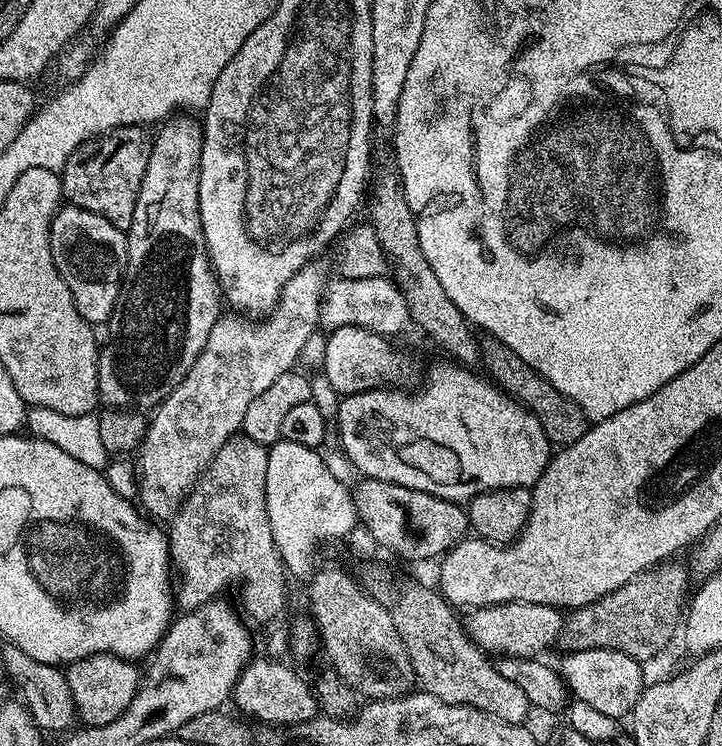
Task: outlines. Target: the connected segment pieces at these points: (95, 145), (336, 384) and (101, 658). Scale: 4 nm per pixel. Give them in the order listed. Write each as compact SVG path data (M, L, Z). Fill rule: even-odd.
M131 124L105 132L103 136L76 149L75 156L62 169L63 199L69 205L85 208L110 221L115 228L127 229L134 222L138 190L152 153L152 140L143 127Z
M342 326L333 329L327 335L326 356L321 366L329 386L335 391L333 393L343 398L374 388L413 387L421 379L422 368L420 372L419 362L393 344L387 337L362 327Z
M99 652L81 660L75 660L73 664L67 665L68 686L76 703L77 717L81 721L84 720L83 723L88 726L106 726L106 722L114 722L114 718L118 718L122 714L122 710L126 710L126 706L130 706L130 700L134 698L134 694L140 689L142 672L141 669L138 670L136 667L137 665L133 661L124 660L120 656L112 655L110 652Z

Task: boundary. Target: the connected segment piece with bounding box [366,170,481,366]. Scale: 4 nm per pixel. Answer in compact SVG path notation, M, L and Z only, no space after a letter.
M391 171L371 181L370 195L366 200L367 219L378 234L378 242L382 242L382 250L388 255L391 275L396 287L406 298L411 323L417 324L448 355L445 357L465 366L479 365L481 361L477 333L473 325L464 319L462 310L450 302L450 294L442 290L438 274L434 274L430 262L426 262L426 254L422 254L422 246L418 242L416 219L408 199L404 197L404 183L400 181L399 171Z

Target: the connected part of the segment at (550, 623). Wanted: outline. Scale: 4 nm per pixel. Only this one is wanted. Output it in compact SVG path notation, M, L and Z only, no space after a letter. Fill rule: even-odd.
M526 602L486 606L475 609L469 616L472 617L466 620L466 631L472 643L484 649L485 653L497 652L497 657L518 658L525 662L539 657L539 652L555 645L565 619L561 609Z

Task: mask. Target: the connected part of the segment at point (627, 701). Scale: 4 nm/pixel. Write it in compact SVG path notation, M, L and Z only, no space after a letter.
M590 649L567 653L558 665L558 673L567 691L575 699L594 706L601 714L613 718L627 717L644 692L646 679L641 661L628 657L618 650Z

